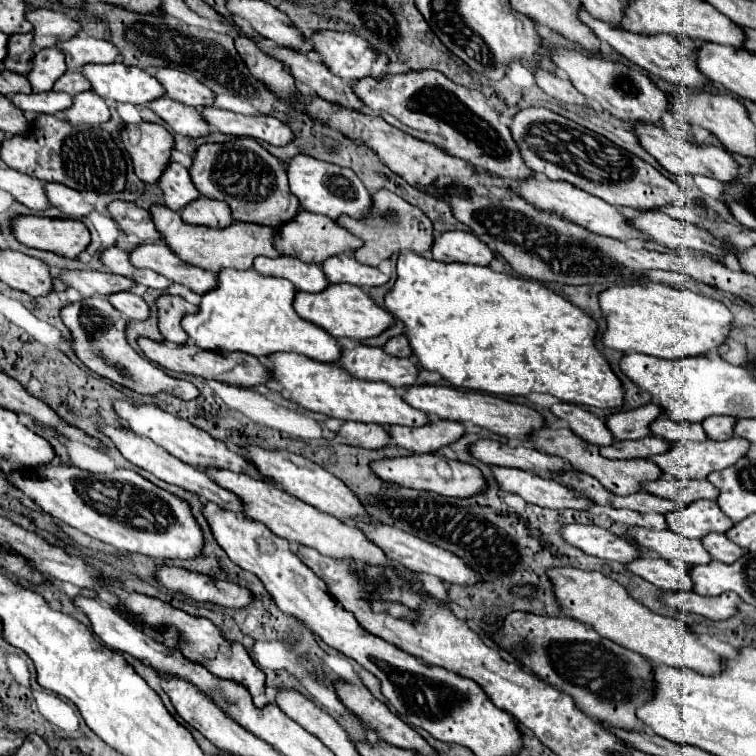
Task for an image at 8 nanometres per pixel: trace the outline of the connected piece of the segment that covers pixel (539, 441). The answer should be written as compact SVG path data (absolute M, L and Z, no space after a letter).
M541 427L541 429L537 429L537 431L533 431L533 433L529 435L529 441L533 443L535 449L545 451L547 455L561 457L561 459L569 461L573 469L589 473L589 475L595 477L605 489L613 491L613 495L631 495L631 493L637 493L637 491L641 491L641 483L643 483L643 481L653 481L653 479L659 479L659 477L661 477L661 469L659 469L655 463L647 461L647 459L609 461L607 457L601 457L597 445L591 445L591 443L583 441L581 437L573 435L573 431L569 431L569 429L549 429L549 427Z

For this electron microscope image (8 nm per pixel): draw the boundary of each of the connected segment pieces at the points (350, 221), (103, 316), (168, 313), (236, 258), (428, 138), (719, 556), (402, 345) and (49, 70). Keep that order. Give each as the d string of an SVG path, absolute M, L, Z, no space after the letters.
M379 189L373 193L373 209L369 209L369 217L353 219L353 217L339 217L337 225L345 227L349 233L357 235L363 241L363 247L353 251L353 257L363 265L377 267L383 259L389 259L393 253L399 251L415 251L425 253L431 249L433 243L433 225L421 209L413 207L399 195L387 189Z
M89 297L77 303L69 303L61 309L61 319L67 325L67 329L73 335L73 349L79 355L79 359L97 375L111 379L113 383L119 383L123 387L129 387L137 393L153 395L159 391L169 391L179 399L195 399L199 395L197 387L179 377L167 375L159 365L153 365L153 361L141 357L125 339L125 323L127 319L105 299L105 297Z
M159 295L157 297L157 317L159 317L159 331L167 341L183 345L187 341L185 331L181 329L181 317L185 313L195 313L197 305L191 305L179 295Z
M151 205L149 213L153 217L153 223L161 235L161 241L173 249L173 253L195 267L207 269L217 273L223 267L231 267L231 269L251 269L253 267L253 259L259 255L265 257L279 257L281 253L273 247L273 229L265 227L265 225L253 225L253 223L241 223L241 221L233 221L233 225L229 225L229 229L205 229L205 225L185 225L185 221L181 221L181 215L169 207L163 205Z
M423 69L395 75L389 73L389 77L381 77L381 81L363 77L353 85L353 91L369 113L383 117L389 125L419 141L437 145L439 149L465 159L475 169L485 169L507 179L525 179L531 175L507 125L499 125L499 113L487 99L479 91L455 85L441 71Z
M707 533L701 539L701 543L705 545L705 551L721 563L733 563L747 551L747 549L741 549L735 543L731 543L723 533Z
M399 335L399 337L391 337L385 347L383 347L385 353L393 355L393 357L411 357L411 349L409 349L409 343L407 343L407 337L405 335Z
M51 47L51 49L39 49L33 55L33 69L25 75L31 83L31 89L41 93L41 91L51 91L53 83L67 71L65 67L65 55Z

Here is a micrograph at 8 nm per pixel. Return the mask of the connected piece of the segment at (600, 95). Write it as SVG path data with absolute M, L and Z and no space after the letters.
M551 49L551 57L559 69L563 69L577 91L581 91L591 101L599 103L605 111L621 121L631 123L661 123L661 117L671 109L669 97L653 85L653 81L637 69L623 63L613 63L605 57L587 57L579 51Z

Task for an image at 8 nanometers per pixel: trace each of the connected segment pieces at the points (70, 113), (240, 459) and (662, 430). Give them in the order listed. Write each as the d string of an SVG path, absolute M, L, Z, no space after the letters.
M93 91L77 93L73 95L73 105L63 111L65 121L71 125L81 125L81 123L105 123L109 121L109 107L107 103L95 95Z
M117 401L115 411L127 423L127 427L133 433L149 437L155 445L163 447L167 453L185 461L191 467L197 467L197 469L211 469L211 467L213 469L229 469L233 473L253 473L253 471L257 471L257 469L253 469L253 465L249 465L249 461L245 461L243 455L233 453L225 443L213 439L207 431L191 425L189 421L185 421L181 417L175 417L175 415L159 409L157 405L133 405L129 401Z
M659 415L653 423L651 423L651 433L655 437L661 437L665 441L705 441L707 435L703 431L701 425L693 425L693 423L681 423L681 421L673 421L667 415Z

